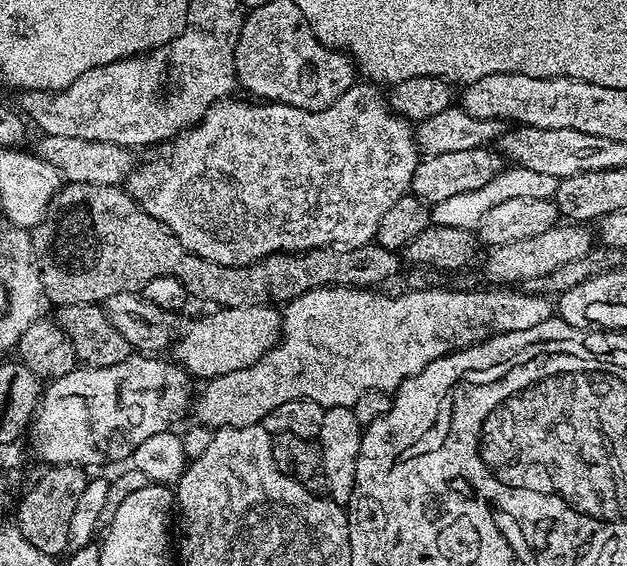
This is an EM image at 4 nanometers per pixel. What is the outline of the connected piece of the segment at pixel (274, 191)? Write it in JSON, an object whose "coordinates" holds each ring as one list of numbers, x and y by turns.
{"coordinates":[[355,82,336,102,324,108,322,112,312,112,272,102,237,100,238,98,215,102,200,122,160,145,156,149,157,160,149,160,146,164,138,163,134,167,127,177,129,196,144,212,151,214,151,218,163,222,163,226,172,230,187,250,199,254,199,258,207,258,223,266,247,268,257,260,276,256,278,252,296,254,309,252,313,248,334,246,358,248,364,244,374,243,379,230,379,221,383,218,383,214,387,214,391,202,399,202,399,198,403,198,412,189,413,175,419,159,414,125,404,116,393,111,389,106,386,93,381,92,384,91,372,82]]}

